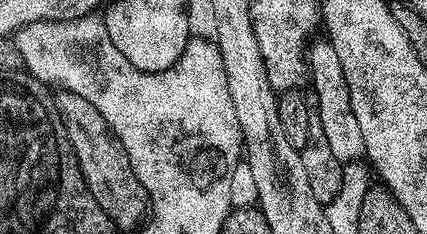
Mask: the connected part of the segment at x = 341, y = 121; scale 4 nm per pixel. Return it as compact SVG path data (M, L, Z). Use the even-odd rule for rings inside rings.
M321 38L308 48L308 80L312 91L318 97L316 124L323 128L328 146L338 160L359 159L364 153L364 138L360 135L360 125L356 123L356 114L352 114L352 98L348 94L348 82L344 78L344 66L330 45L329 39Z

